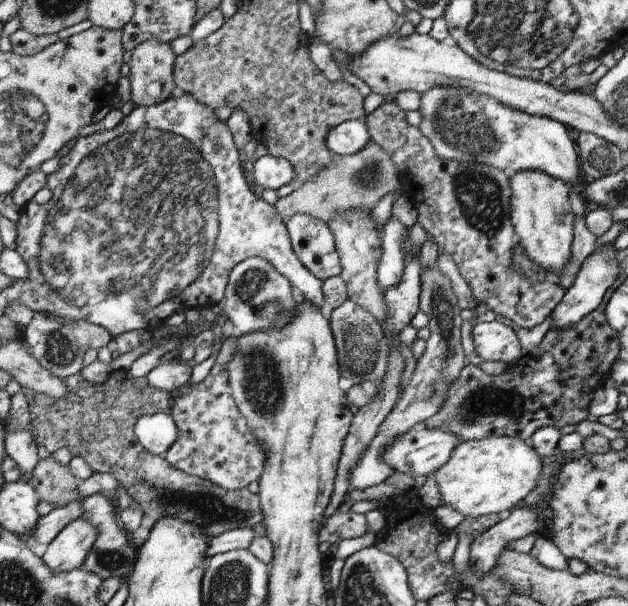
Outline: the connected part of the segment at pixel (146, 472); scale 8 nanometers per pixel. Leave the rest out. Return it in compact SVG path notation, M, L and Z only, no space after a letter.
M115 369L108 377L107 382L93 385L81 374L69 376L64 380L68 387L65 397L53 398L47 394L37 394L29 403L30 418L29 429L36 429L36 443L53 453L61 447L67 447L73 456L81 456L97 472L116 472L120 485L125 488L131 499L134 499L143 510L140 528L129 534L129 539L138 549L148 538L153 524L164 515L176 516L182 520L196 523L209 537L218 536L226 531L243 526L253 527L264 518L258 494L243 490L227 491L223 487L211 483L209 480L189 475L173 467L163 455L158 456L147 451L133 435L136 421L144 415L155 414L167 410L170 406L169 394L164 389L156 388L148 382L148 377L133 378L128 370Z

